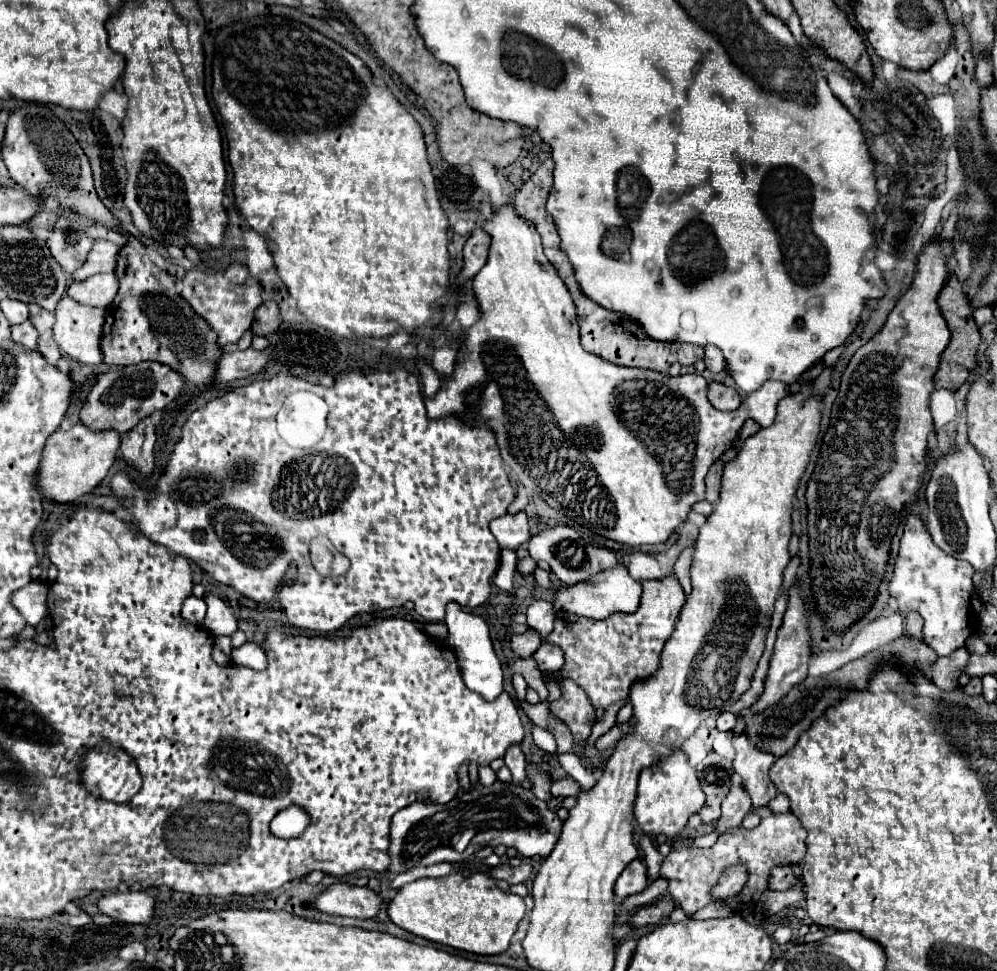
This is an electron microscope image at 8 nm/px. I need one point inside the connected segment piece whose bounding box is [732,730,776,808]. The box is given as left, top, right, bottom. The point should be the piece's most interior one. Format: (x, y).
(752, 764)

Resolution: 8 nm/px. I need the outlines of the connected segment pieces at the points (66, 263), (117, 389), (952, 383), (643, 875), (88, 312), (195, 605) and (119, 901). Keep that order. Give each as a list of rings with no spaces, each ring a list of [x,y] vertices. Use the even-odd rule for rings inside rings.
[[[54,228],[50,232],[50,238],[46,244],[48,244],[52,256],[56,258],[56,262],[68,274],[72,274],[76,268],[80,268],[84,264],[88,252],[92,248],[92,240],[84,232],[60,230],[60,228]]]
[[[140,362],[136,366],[112,368],[110,372],[98,376],[98,382],[80,410],[80,422],[90,430],[118,430],[118,434],[126,434],[134,428],[134,424],[138,424],[138,420],[164,410],[180,394],[182,386],[182,376],[160,362]]]
[[[950,276],[946,288],[940,292],[938,304],[942,308],[942,314],[946,318],[946,324],[950,328],[952,338],[950,338],[950,344],[946,346],[946,350],[942,352],[940,366],[938,366],[938,372],[934,376],[934,384],[936,384],[936,388],[946,388],[946,390],[954,392],[958,386],[968,382],[968,378],[972,376],[972,370],[976,370],[976,366],[978,366],[976,352],[978,352],[978,344],[980,344],[980,332],[978,332],[978,326],[976,326],[976,322],[972,318],[968,298],[964,296],[962,286],[956,280],[956,276]],[[970,318],[972,318],[972,324],[970,324]]]
[[[632,860],[630,866],[620,874],[618,882],[616,882],[616,896],[620,900],[642,892],[648,886],[648,872],[646,872],[646,864],[642,860]]]
[[[64,296],[56,308],[54,338],[62,352],[82,364],[100,364],[102,324],[106,310],[82,306],[70,296]]]
[[[196,596],[186,598],[184,606],[182,606],[182,616],[188,622],[192,622],[192,624],[202,624],[204,616],[206,616],[206,604],[204,604],[204,600],[200,600]]]
[[[110,892],[96,902],[96,908],[120,922],[126,924],[144,924],[154,914],[154,898],[144,892]]]

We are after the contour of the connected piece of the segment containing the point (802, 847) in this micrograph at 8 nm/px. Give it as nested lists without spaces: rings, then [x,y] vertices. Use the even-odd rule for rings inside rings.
[[[788,812],[788,814],[768,814],[768,816],[762,818],[762,822],[760,822],[754,830],[746,830],[746,828],[742,828],[742,826],[726,830],[726,832],[716,840],[716,844],[714,844],[712,848],[698,848],[698,846],[692,846],[692,844],[682,846],[680,850],[678,850],[678,848],[672,848],[670,854],[668,854],[668,856],[664,858],[664,862],[662,862],[660,876],[668,880],[668,892],[670,892],[672,898],[680,904],[680,908],[690,916],[690,914],[698,912],[700,908],[704,908],[706,904],[716,902],[716,900],[710,896],[710,888],[718,882],[718,878],[720,878],[720,874],[722,874],[722,870],[724,870],[726,866],[730,866],[730,864],[746,864],[748,870],[750,870],[750,876],[748,876],[748,884],[746,884],[746,888],[742,890],[742,894],[740,894],[734,902],[720,902],[720,904],[726,904],[726,906],[730,906],[730,908],[744,908],[744,906],[756,902],[756,900],[760,898],[760,894],[766,890],[768,878],[770,878],[770,870],[772,870],[774,866],[784,866],[784,864],[790,864],[790,866],[792,866],[792,864],[800,864],[800,862],[802,862],[802,858],[804,858],[804,854],[806,854],[806,842],[804,842],[804,840],[806,840],[806,830],[804,830],[804,826],[800,824],[800,820],[798,820],[792,812]]]

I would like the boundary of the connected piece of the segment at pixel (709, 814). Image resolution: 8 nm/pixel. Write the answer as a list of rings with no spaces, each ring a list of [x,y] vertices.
[[[712,752],[698,764],[698,780],[706,794],[706,804],[698,812],[704,824],[716,822],[720,818],[720,804],[732,784],[732,762]]]

